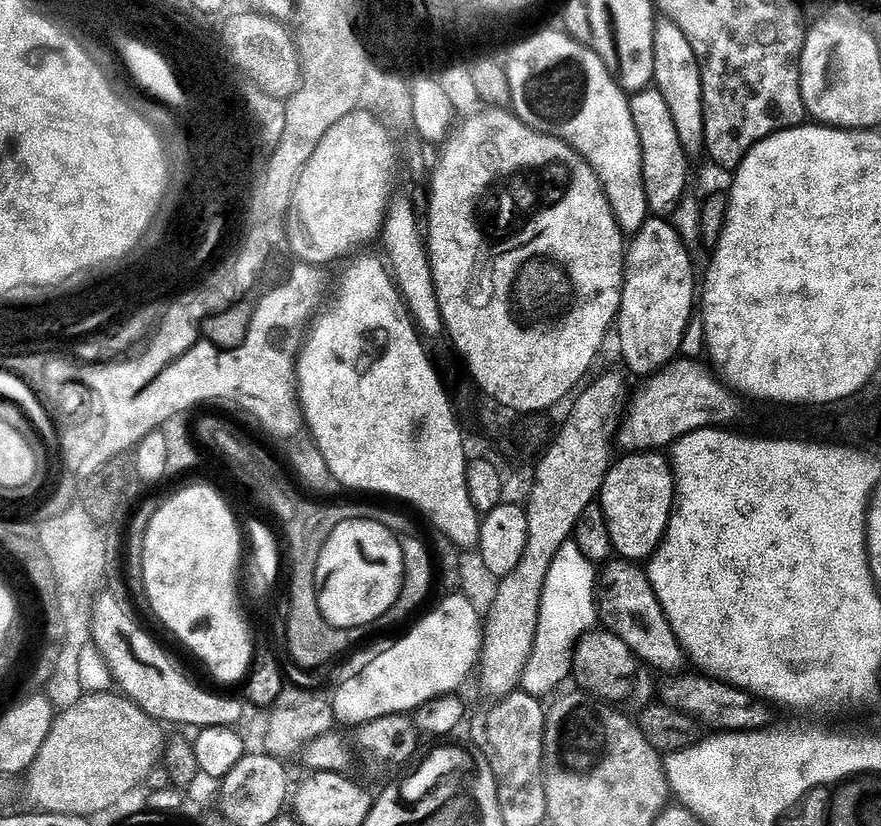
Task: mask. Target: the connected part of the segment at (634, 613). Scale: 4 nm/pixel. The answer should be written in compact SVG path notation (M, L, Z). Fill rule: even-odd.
M624 560L621 564L612 562L607 565L599 577L598 584L601 589L604 588L624 588L624 592L616 592L612 596L612 600L616 604L620 604L620 608L624 612L628 612L624 616L624 620L628 624L620 624L620 620L616 616L612 616L608 620L607 627L615 631L616 635L624 637L626 646L630 646L630 650L636 653L637 660L649 665L651 660L664 660L664 664L668 664L668 660L678 660L685 663L686 653L684 645L676 646L680 643L678 638L672 640L672 652L660 652L660 644L664 644L664 636L672 636L674 630L668 632L670 622L664 624L667 614L660 616L660 611L664 609L662 602L658 598L658 594L654 590L654 586L648 577L647 567L631 564L630 561Z

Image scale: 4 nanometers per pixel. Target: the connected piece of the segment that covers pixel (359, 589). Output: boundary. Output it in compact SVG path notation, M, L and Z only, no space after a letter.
M356 519L336 526L334 540L352 545L335 553L324 584L322 580L320 609L335 628L361 630L367 624L375 625L396 608L405 591L405 550L401 537L376 521Z

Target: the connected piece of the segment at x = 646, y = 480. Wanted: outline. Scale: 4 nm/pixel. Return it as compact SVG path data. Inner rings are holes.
M659 451L624 454L621 460L619 457L608 469L598 503L605 510L614 540L628 540L624 544L626 551L655 553L677 505L676 478L669 457Z

